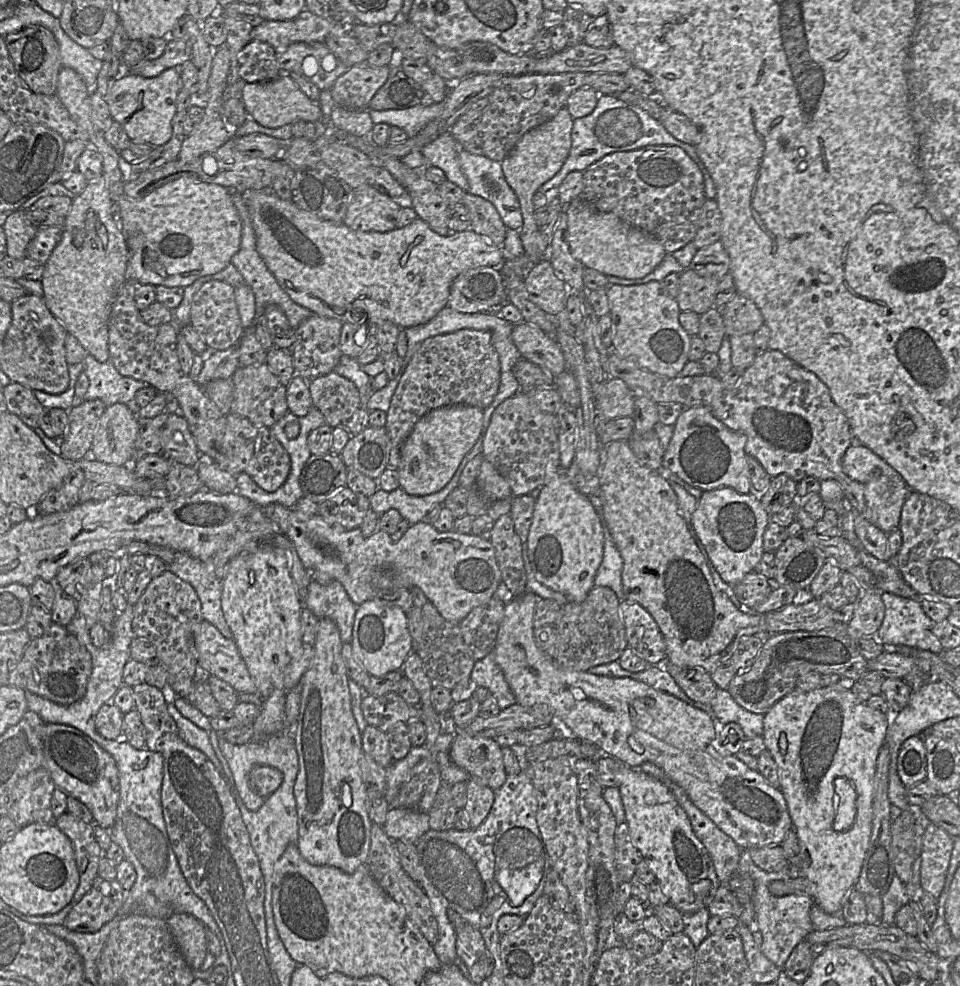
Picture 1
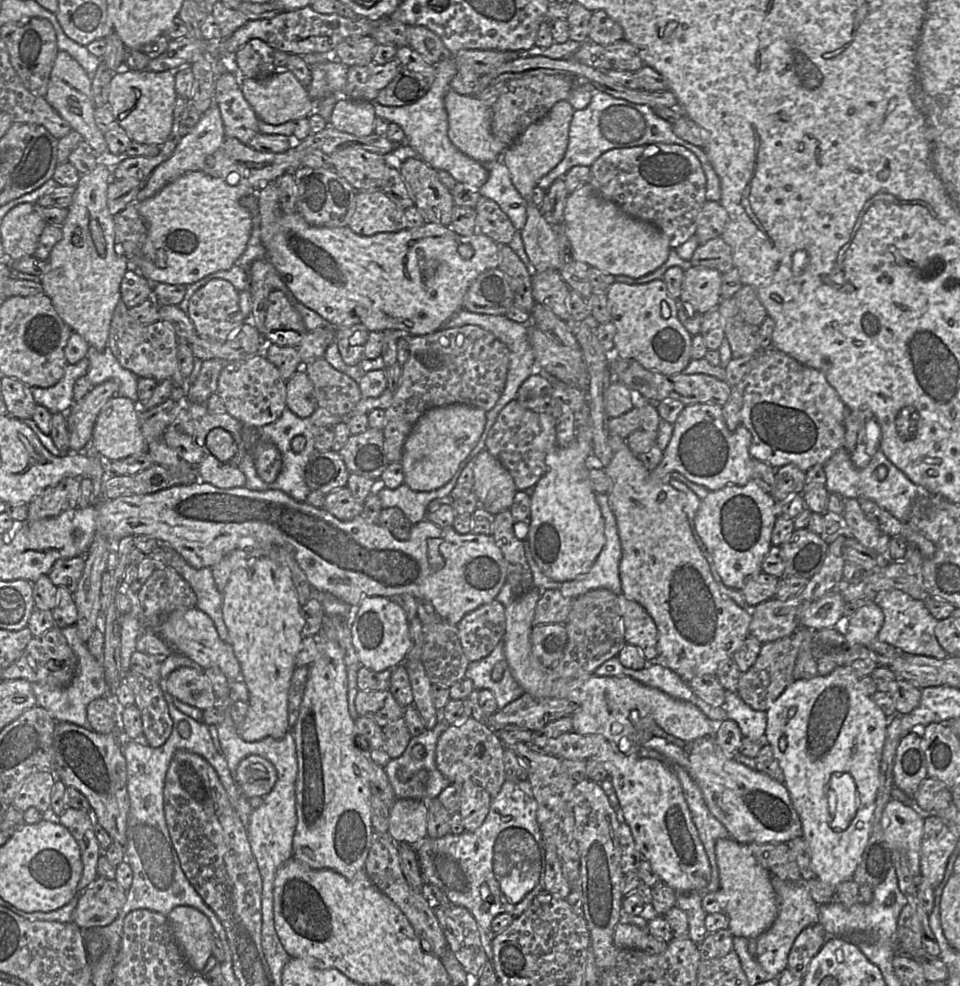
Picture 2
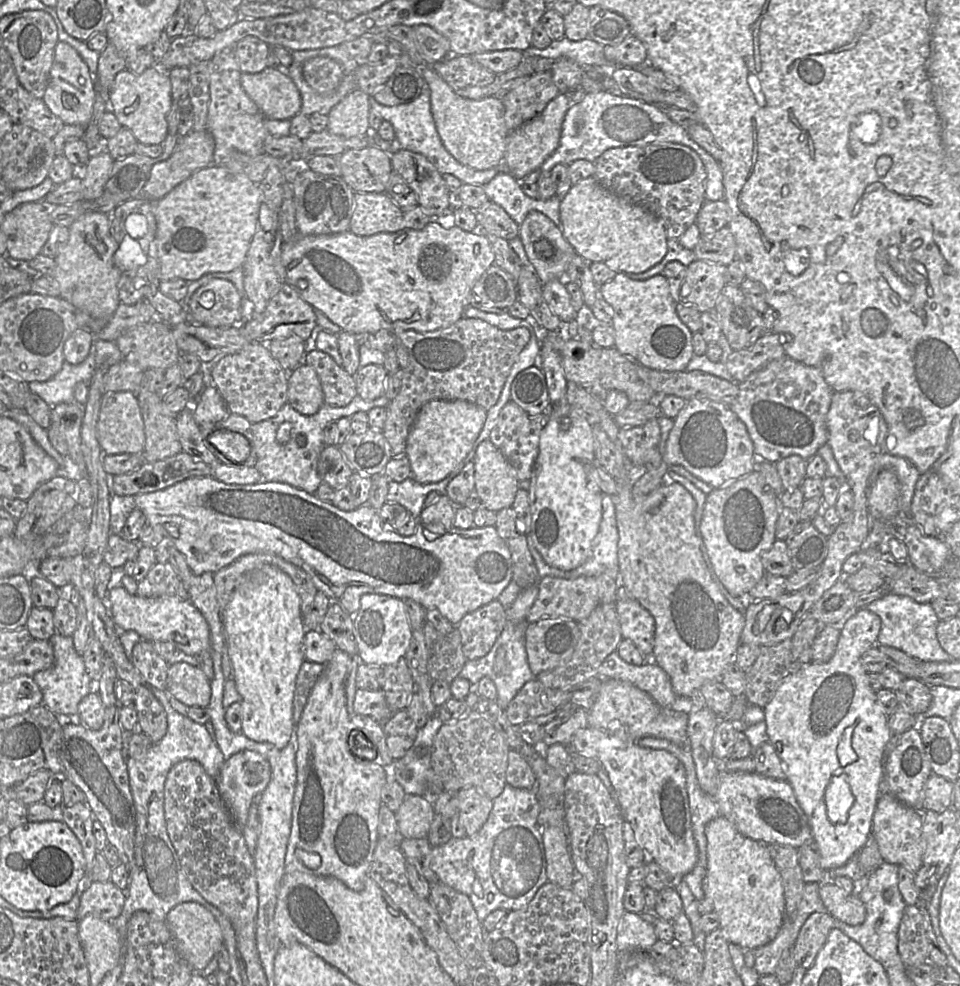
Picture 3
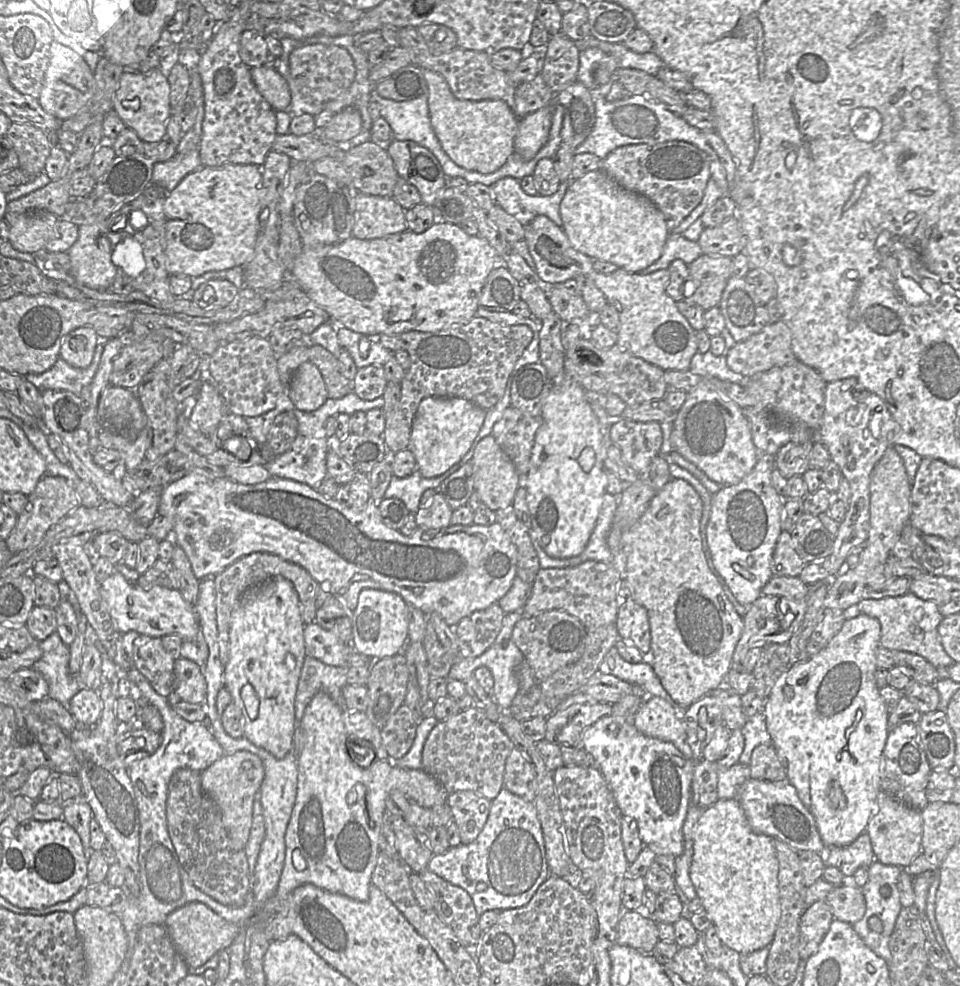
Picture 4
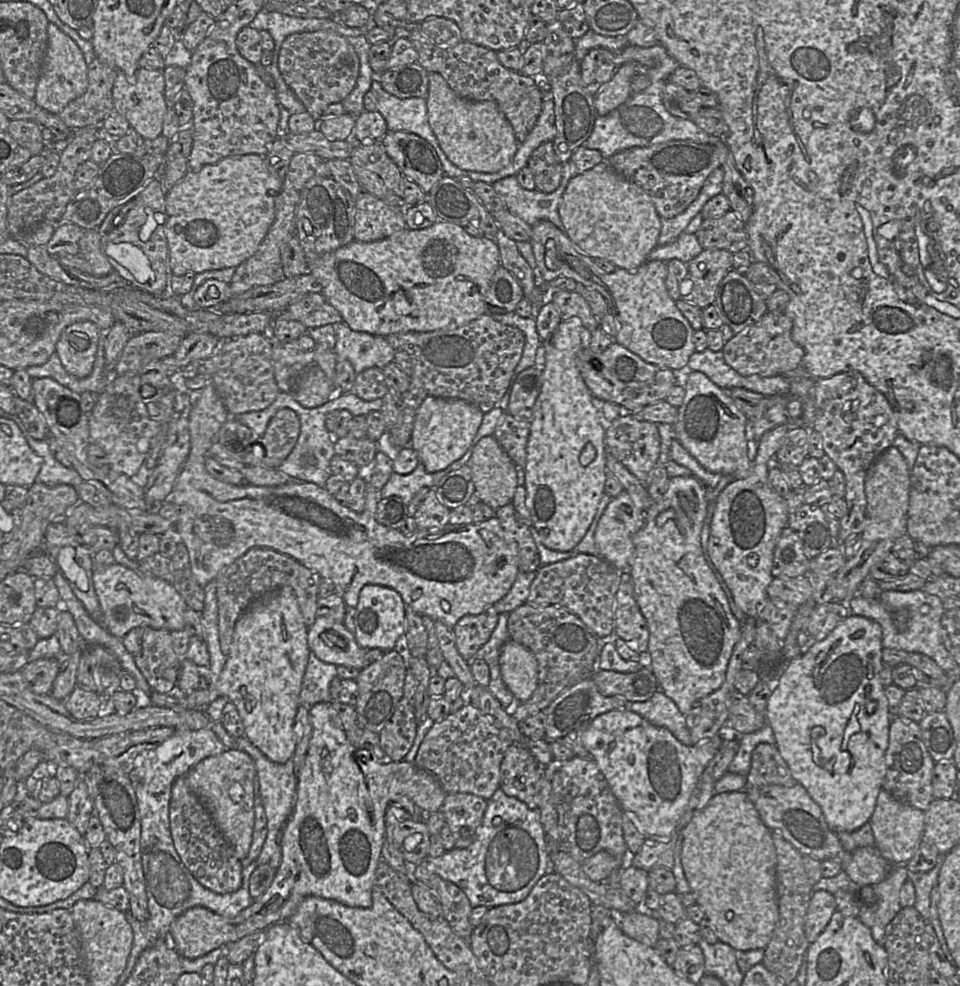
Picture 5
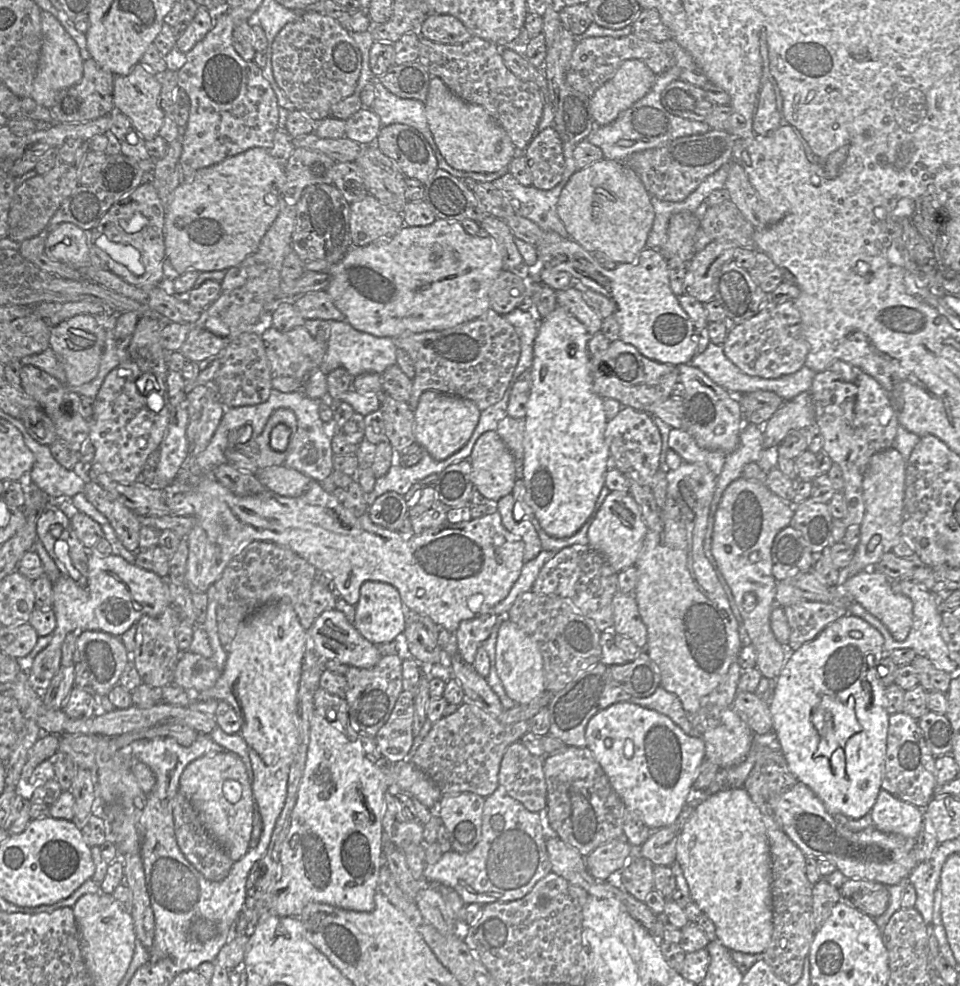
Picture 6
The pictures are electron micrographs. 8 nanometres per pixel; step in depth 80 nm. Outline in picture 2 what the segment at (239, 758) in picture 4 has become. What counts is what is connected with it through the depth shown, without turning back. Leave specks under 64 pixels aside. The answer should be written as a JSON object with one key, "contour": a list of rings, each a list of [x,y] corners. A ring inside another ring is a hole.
{"contour":[[[249,755],[238,764],[234,781],[247,798],[264,797],[275,785],[277,771],[273,764],[258,755]]]}

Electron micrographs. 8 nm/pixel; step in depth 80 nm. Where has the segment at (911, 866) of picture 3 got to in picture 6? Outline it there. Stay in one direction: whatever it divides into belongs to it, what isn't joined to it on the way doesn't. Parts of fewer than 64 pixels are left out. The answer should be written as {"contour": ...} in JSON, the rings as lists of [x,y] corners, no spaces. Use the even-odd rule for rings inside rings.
{"contour":[[[881,789],[870,813],[879,831],[916,839],[923,826],[923,810]]]}

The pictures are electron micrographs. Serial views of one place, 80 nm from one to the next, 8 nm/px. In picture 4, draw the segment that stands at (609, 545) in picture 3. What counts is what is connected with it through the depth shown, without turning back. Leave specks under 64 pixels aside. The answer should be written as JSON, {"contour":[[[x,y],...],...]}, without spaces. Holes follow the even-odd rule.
{"contour":[[[609,493],[604,494],[602,508],[593,532],[584,551],[578,556],[565,559],[550,557],[541,548],[534,530],[532,528],[529,529],[532,544],[539,557],[540,568],[574,567],[588,560],[613,563],[613,554],[607,544],[607,538],[612,526],[613,516],[618,505],[617,498],[618,497]]]}

